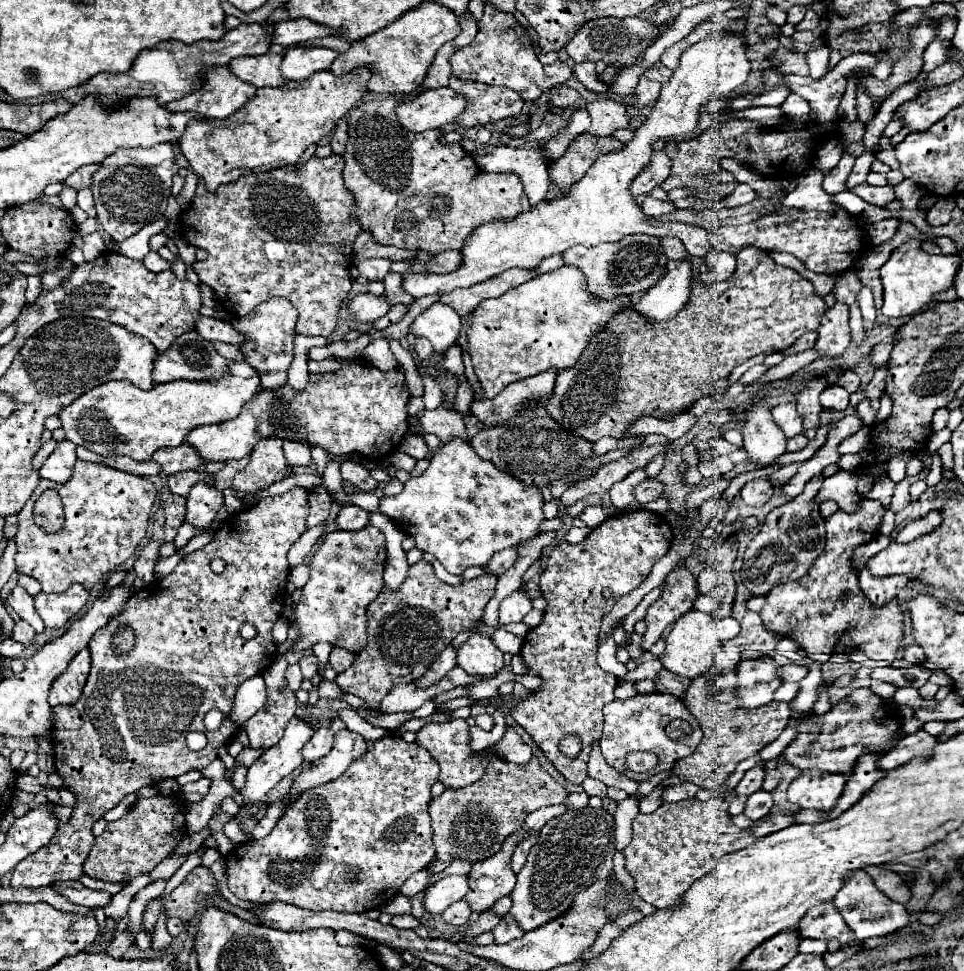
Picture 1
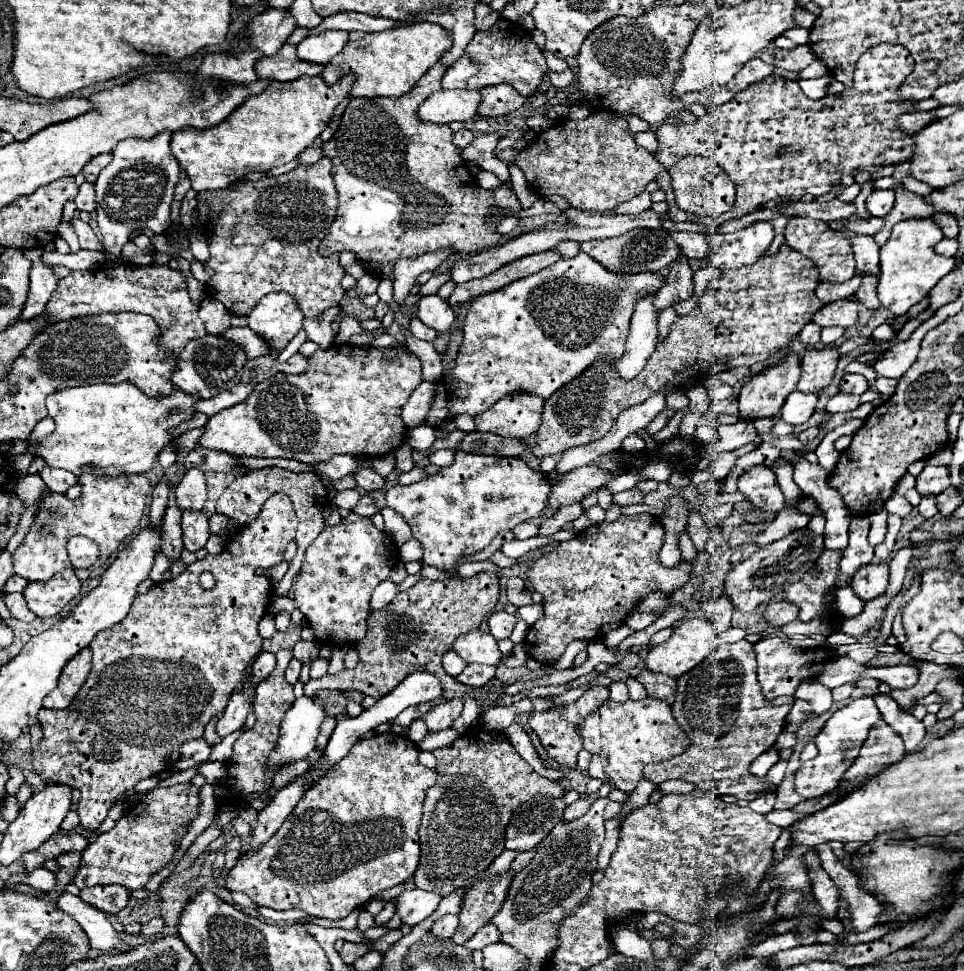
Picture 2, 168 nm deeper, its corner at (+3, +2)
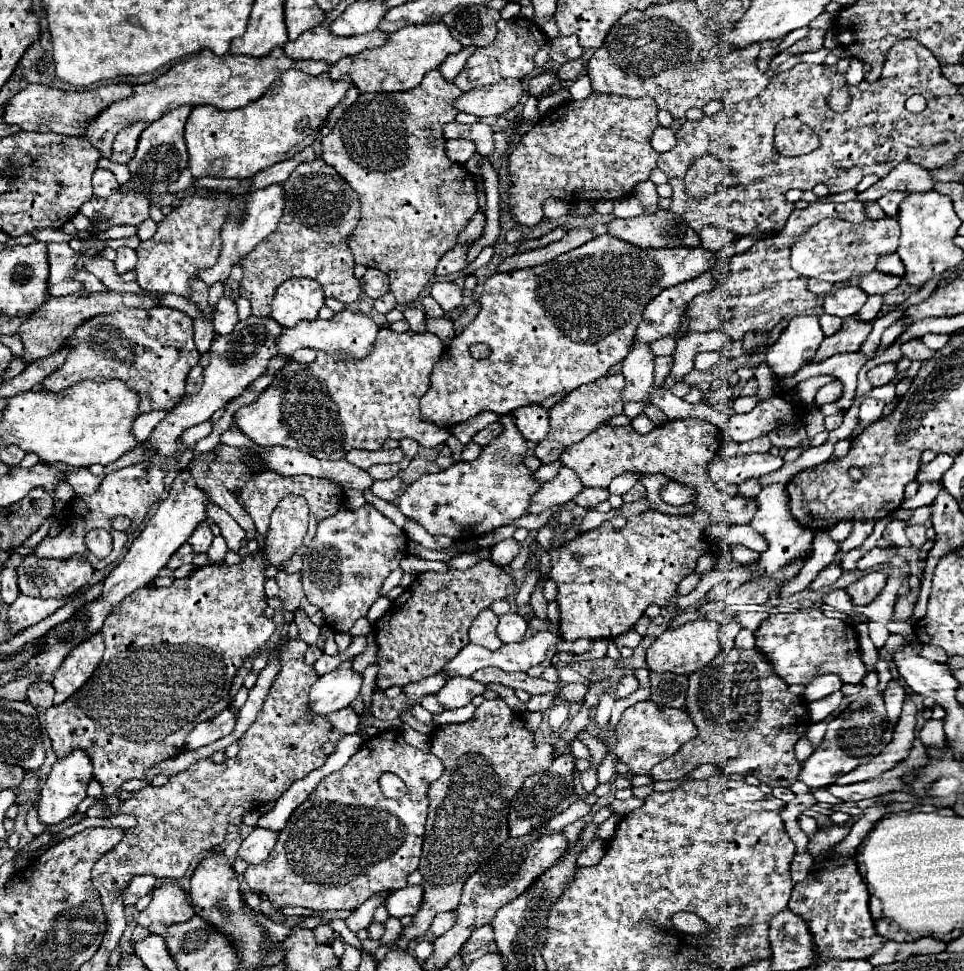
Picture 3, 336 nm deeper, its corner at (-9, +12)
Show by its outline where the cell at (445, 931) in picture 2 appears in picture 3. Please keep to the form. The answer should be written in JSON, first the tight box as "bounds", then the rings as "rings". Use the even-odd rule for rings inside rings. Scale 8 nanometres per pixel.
{"bounds":[431,911,457,937],"rings":[[[455,911],[441,913],[441,915],[435,917],[435,921],[433,921],[433,925],[431,925],[431,933],[433,933],[435,937],[443,935],[443,933],[447,933],[447,931],[455,925],[455,921],[457,921],[457,913],[455,913]]]}

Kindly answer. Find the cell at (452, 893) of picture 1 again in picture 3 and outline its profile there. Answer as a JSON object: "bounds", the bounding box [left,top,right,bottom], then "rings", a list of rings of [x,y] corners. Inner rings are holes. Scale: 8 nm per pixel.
{"bounds":[385,885,423,917],"rings":[[[407,885],[403,889],[397,889],[393,891],[385,905],[387,905],[387,911],[391,917],[405,917],[405,915],[415,915],[419,911],[423,903],[423,887],[421,885]]]}

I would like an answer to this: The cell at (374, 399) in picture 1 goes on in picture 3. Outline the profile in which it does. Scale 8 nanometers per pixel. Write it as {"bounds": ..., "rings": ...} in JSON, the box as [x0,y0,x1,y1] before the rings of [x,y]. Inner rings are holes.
{"bounds":[233,329,449,459],"rings":[[[379,329],[379,335],[377,335],[377,341],[373,343],[371,347],[371,353],[365,357],[365,359],[333,359],[331,355],[319,351],[317,353],[317,359],[313,363],[289,363],[285,365],[273,379],[273,383],[259,395],[257,401],[241,407],[235,415],[233,415],[233,423],[235,427],[247,435],[255,445],[283,445],[283,447],[289,447],[289,449],[297,449],[301,453],[309,453],[317,459],[343,459],[345,453],[347,453],[347,447],[349,449],[369,449],[369,451],[377,451],[381,449],[381,445],[387,441],[387,439],[397,439],[401,441],[403,437],[411,437],[415,441],[419,441],[421,447],[437,447],[441,443],[445,443],[445,439],[449,437],[449,429],[443,429],[443,427],[437,427],[433,423],[425,423],[423,417],[421,417],[421,411],[419,411],[419,399],[427,393],[429,389],[429,383],[431,383],[431,371],[433,367],[437,365],[437,361],[441,359],[441,353],[443,353],[443,343],[439,341],[437,335],[433,333],[415,333],[415,331],[405,331],[405,333],[395,333],[393,329]]]}

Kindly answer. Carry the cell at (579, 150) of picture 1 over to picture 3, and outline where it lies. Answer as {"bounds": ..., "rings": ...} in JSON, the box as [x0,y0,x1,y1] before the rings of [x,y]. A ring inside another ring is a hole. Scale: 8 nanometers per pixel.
{"bounds":[509,93,659,225],"rings":[[[591,93],[583,101],[567,101],[547,115],[513,147],[509,155],[509,173],[513,179],[511,187],[511,213],[521,225],[535,225],[543,219],[541,205],[545,199],[561,199],[569,203],[579,201],[599,201],[599,199],[623,199],[629,197],[635,185],[649,179],[651,171],[657,167],[659,153],[651,147],[651,135],[657,121],[657,105],[653,99],[621,99],[617,95],[597,95]]]}

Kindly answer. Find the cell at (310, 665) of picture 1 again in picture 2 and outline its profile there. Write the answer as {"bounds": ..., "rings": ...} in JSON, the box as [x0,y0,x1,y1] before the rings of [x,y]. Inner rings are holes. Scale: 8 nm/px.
{"bounds":[293,641,319,661],"rings":[[[297,641],[293,645],[293,655],[299,661],[313,661],[319,657],[319,645],[315,641]]]}

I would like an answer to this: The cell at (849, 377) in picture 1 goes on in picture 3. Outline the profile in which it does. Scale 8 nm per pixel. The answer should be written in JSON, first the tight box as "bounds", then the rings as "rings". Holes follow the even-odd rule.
{"bounds":[867,363,895,387],"rings":[[[883,363],[883,365],[877,365],[867,371],[867,379],[873,387],[887,385],[893,375],[895,375],[895,363]]]}

